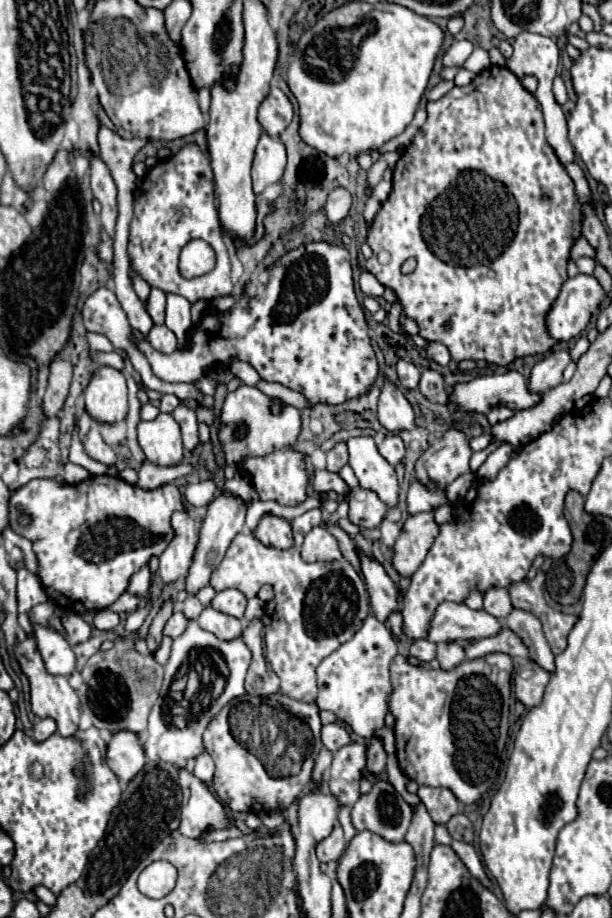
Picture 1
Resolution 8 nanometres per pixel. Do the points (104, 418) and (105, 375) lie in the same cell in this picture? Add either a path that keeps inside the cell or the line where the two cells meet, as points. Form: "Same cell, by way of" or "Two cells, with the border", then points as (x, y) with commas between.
Same cell, by way of (105, 410)

